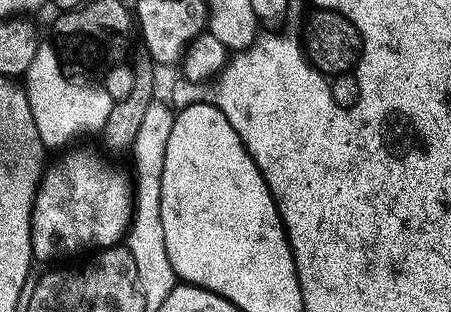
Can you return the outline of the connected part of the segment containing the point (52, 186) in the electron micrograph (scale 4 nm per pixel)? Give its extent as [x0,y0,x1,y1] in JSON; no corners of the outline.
[33,151,135,262]

